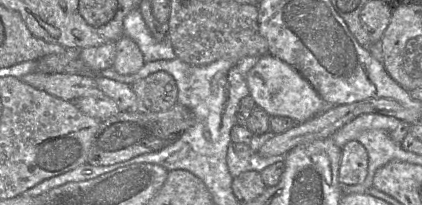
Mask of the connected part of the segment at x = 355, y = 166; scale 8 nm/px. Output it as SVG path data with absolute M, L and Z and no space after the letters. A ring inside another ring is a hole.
M357 140L349 141L341 149L338 180L341 186L357 185L364 182L368 173L368 153Z

